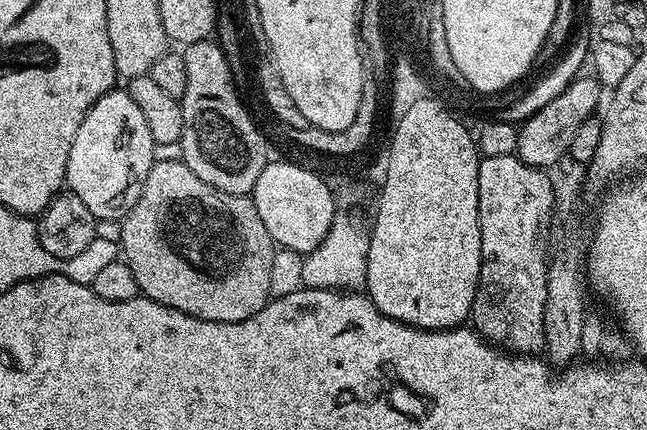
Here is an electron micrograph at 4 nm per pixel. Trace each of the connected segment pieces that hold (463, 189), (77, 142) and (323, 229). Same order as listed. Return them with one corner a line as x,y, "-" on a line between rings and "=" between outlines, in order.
416,104
408,116
404,116
399,130
391,130
392,142
388,147
388,168
384,174
384,181
378,188
380,201
376,204
376,221
370,227
368,238
368,269
366,270
366,295
373,306
380,311
381,316
389,316
402,324
408,324
413,330
426,332
446,332
456,330
460,324
469,319
472,314
472,303
480,277
480,227
478,226
478,170
480,169
481,155
477,141
468,133
468,128
459,115
448,116
444,108
436,104
=
126,90
107,92
98,98
98,102
94,102
94,106
90,106
86,118
82,118
82,126
78,126
78,134
74,134
74,146
70,146
70,158
66,162
67,187
82,198
83,204
97,221
123,221
146,186
146,174
150,174
152,169
156,146
146,126
146,118
142,110
138,110
134,98
130,98
=
273,159
264,167
262,174
258,174
258,182
250,194
258,210
258,218
262,218
262,226
266,226
273,244
299,254
313,252
324,241
338,215
336,200
332,197
333,185
329,182
328,185
310,169
303,163

